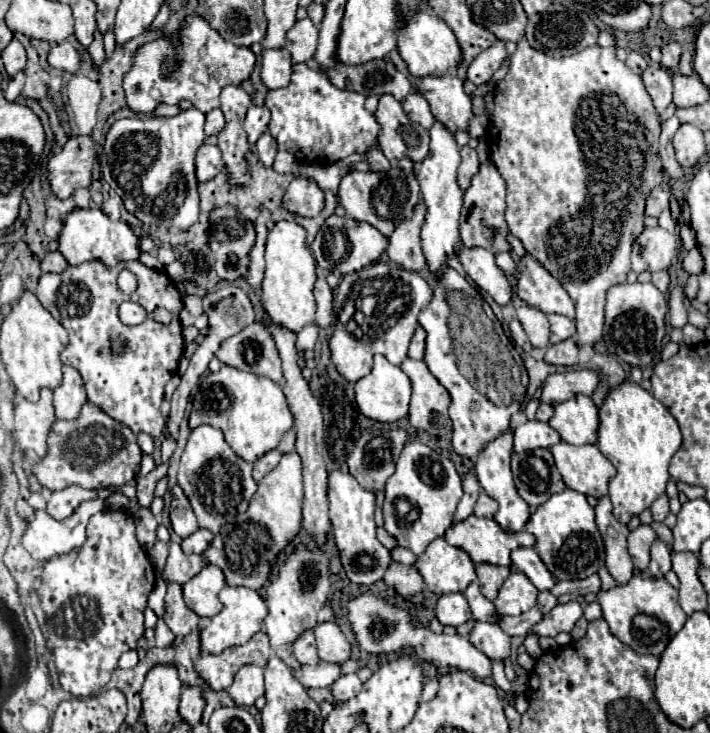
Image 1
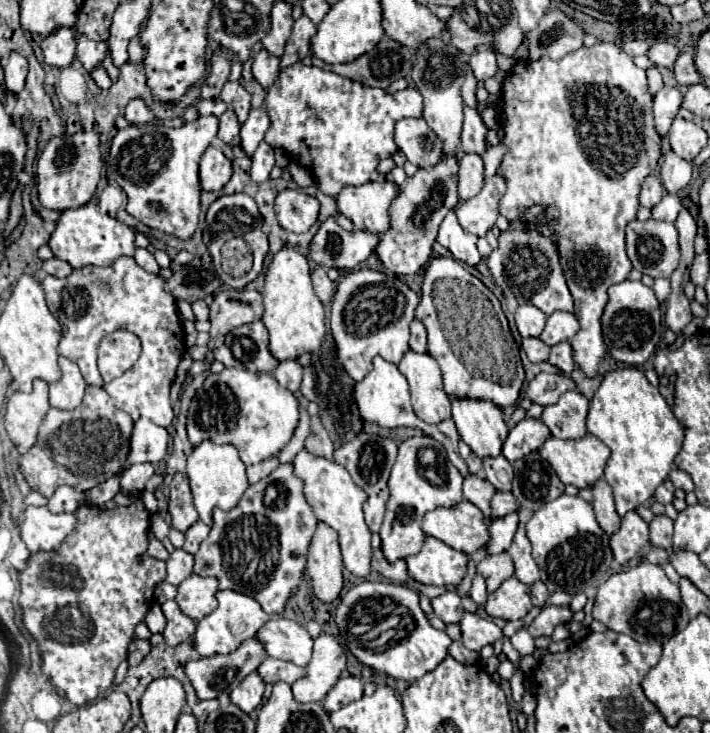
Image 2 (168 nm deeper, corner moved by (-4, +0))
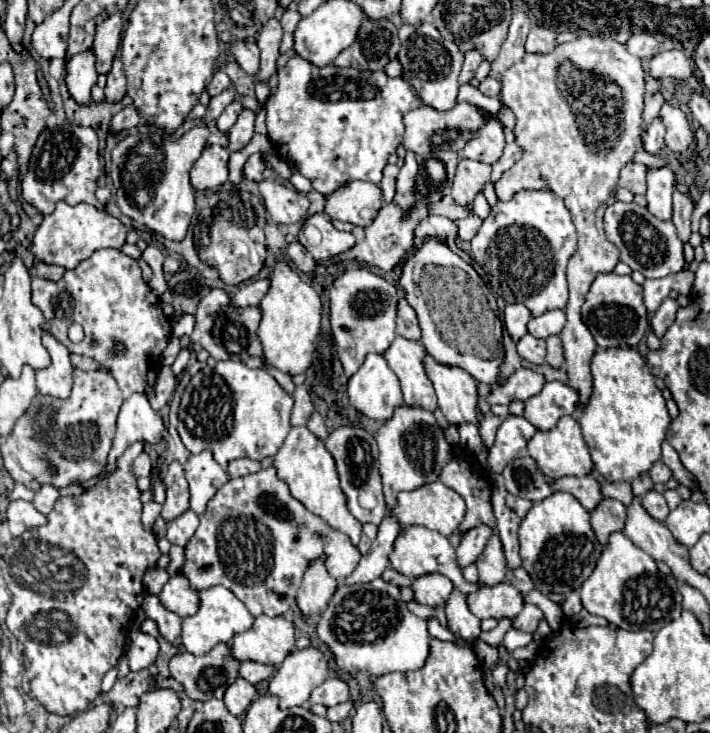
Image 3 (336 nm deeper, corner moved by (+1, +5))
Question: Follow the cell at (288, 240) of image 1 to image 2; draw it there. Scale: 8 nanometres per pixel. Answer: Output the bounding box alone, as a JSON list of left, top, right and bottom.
[263,248,325,360]

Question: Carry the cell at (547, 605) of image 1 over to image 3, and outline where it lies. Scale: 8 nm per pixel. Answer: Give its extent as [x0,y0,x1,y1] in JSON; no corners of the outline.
[510,569,534,593]

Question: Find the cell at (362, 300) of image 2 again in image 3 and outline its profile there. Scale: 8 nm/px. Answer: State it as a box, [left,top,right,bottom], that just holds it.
[330,269,398,377]

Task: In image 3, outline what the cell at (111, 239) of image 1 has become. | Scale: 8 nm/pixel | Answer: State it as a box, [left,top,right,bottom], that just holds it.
[32,201,128,269]

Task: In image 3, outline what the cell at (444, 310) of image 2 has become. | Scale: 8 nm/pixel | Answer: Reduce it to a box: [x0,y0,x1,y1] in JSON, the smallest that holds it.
[400,239,506,387]

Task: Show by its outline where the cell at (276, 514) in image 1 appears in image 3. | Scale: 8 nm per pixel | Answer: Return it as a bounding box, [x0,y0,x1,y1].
[182,467,362,617]

